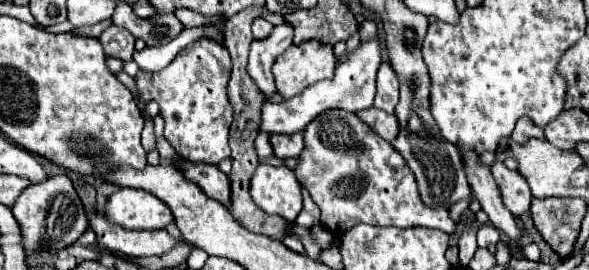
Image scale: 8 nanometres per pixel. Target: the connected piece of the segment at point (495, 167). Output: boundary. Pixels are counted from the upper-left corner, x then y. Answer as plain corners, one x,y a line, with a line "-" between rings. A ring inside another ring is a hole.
500,160
492,164
492,174
496,178
496,184
500,186
504,206
514,216
522,216
530,208
530,200
532,200
526,178
516,170
508,170

